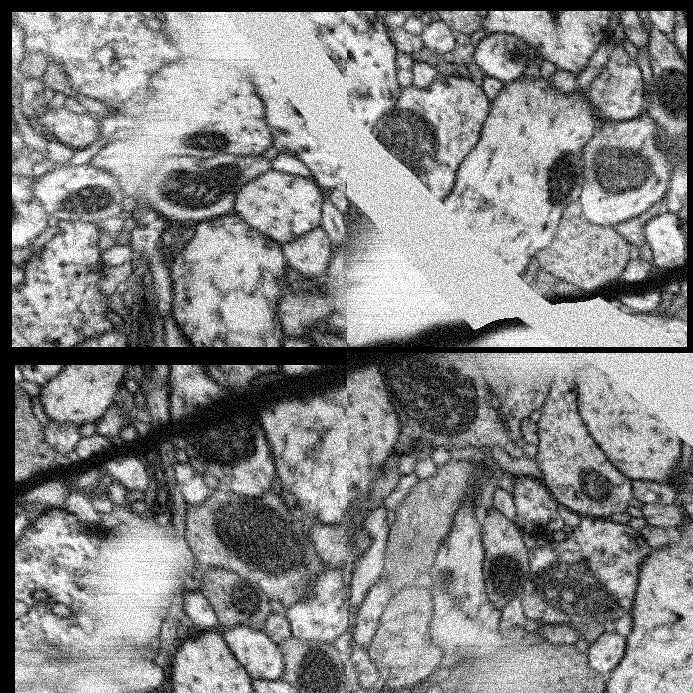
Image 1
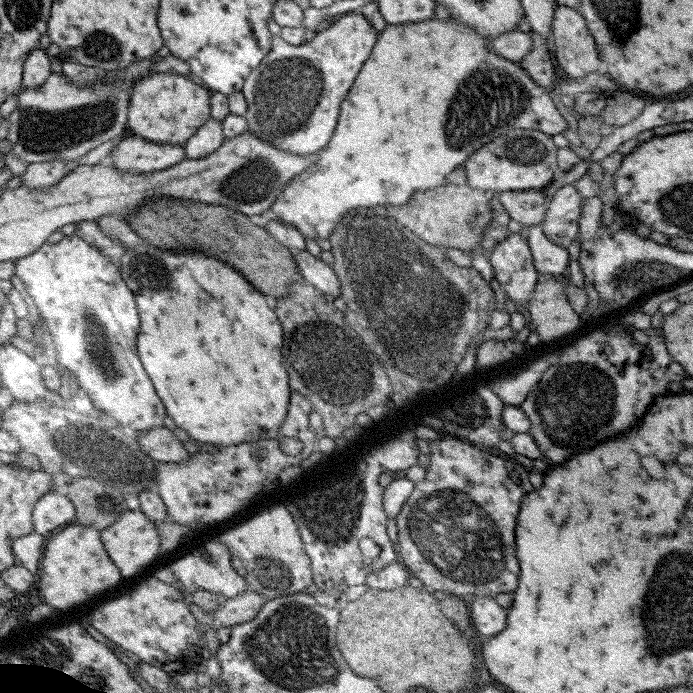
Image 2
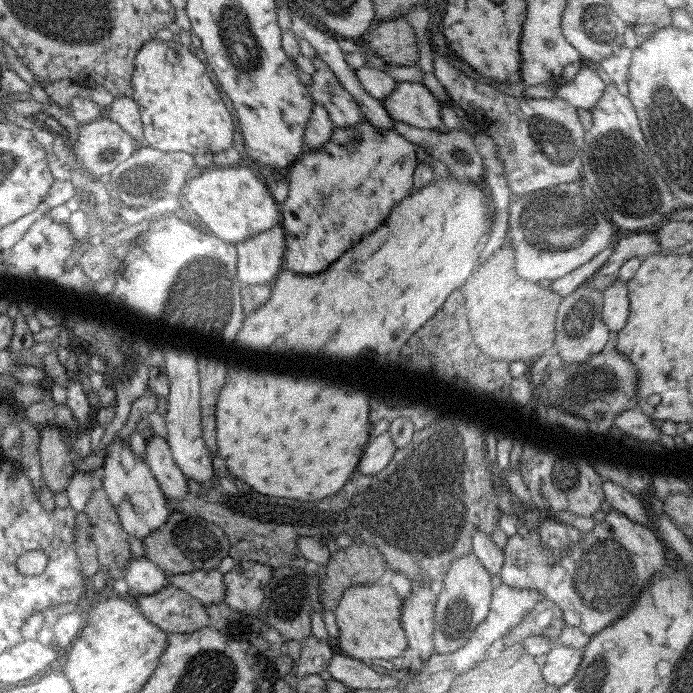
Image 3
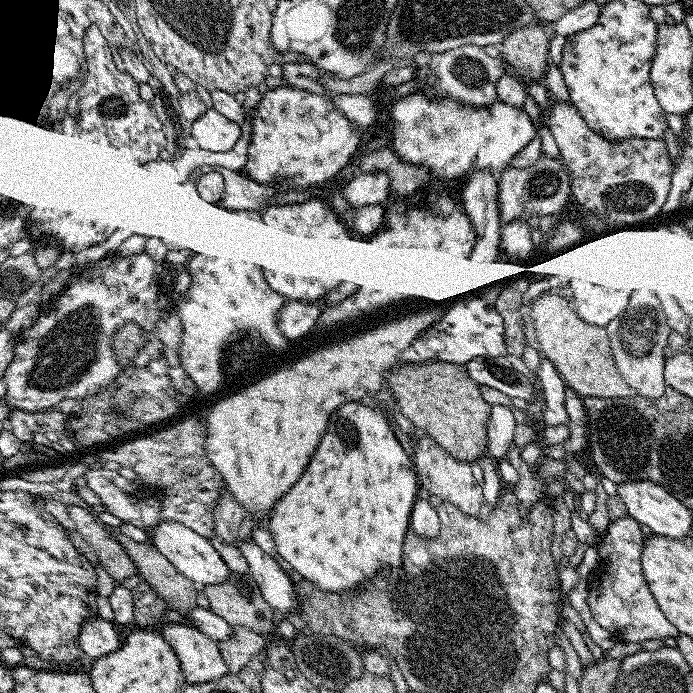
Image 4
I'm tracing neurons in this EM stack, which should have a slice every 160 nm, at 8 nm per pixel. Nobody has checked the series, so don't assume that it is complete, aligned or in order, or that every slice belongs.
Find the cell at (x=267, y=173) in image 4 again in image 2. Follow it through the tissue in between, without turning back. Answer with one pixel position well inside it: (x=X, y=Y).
(x=104, y=15)

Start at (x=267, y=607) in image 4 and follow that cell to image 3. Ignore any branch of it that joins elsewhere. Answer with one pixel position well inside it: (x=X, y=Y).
(x=183, y=544)

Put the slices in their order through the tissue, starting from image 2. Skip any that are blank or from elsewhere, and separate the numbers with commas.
2, 1, 3, 4

